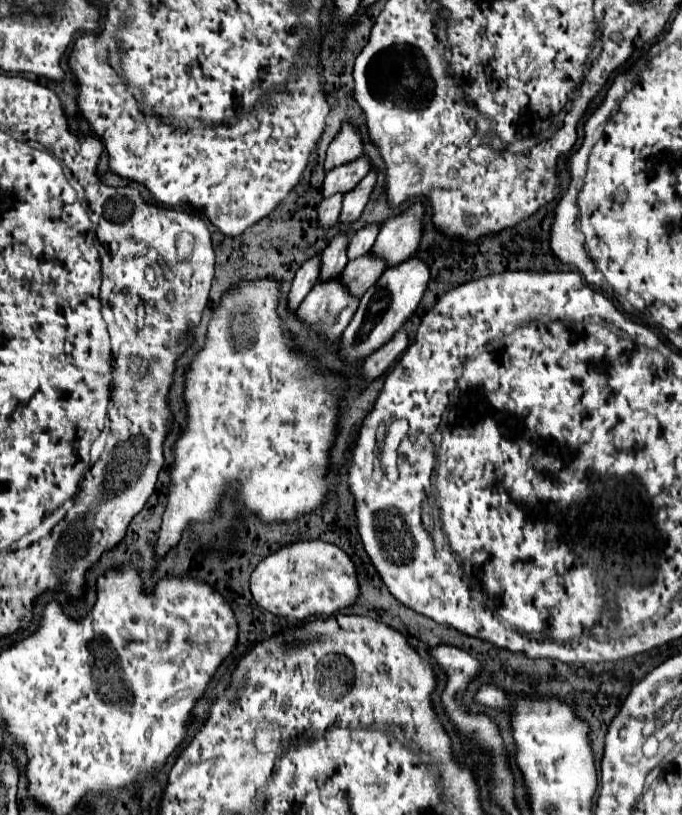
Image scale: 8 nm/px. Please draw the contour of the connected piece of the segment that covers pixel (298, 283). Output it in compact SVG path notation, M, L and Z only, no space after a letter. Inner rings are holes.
M320 253L318 255L314 255L314 257L310 257L300 269L298 269L298 273L296 273L296 277L294 277L294 281L292 281L292 291L290 291L290 295L288 295L288 305L290 305L290 309L294 311L300 303L302 303L302 299L306 297L306 293L314 287L314 283L318 281L318 277L320 277Z

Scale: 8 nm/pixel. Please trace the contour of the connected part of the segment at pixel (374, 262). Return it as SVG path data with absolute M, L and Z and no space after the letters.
M366 253L354 261L348 261L346 269L342 271L342 283L356 297L362 297L366 293L366 289L378 281L384 267L386 265L382 265L382 261L378 261L378 257L370 257L370 253Z

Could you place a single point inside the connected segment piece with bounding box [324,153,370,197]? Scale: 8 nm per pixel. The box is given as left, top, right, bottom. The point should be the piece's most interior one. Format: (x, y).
(344, 178)

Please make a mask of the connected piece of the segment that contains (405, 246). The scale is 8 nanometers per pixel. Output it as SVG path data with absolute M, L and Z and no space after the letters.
M416 201L398 215L392 215L380 229L372 251L398 265L414 255L424 235L424 203Z

